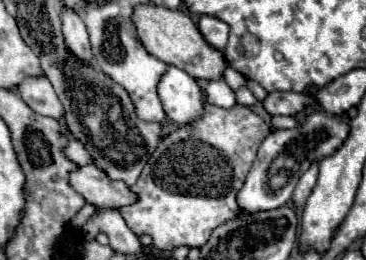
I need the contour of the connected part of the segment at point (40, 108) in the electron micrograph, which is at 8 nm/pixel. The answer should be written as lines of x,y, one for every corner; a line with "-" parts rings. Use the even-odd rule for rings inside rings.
25,77
19,85
17,91
21,99
39,115
47,115
53,119
63,117
63,105
59,97
55,95
51,83
45,77

